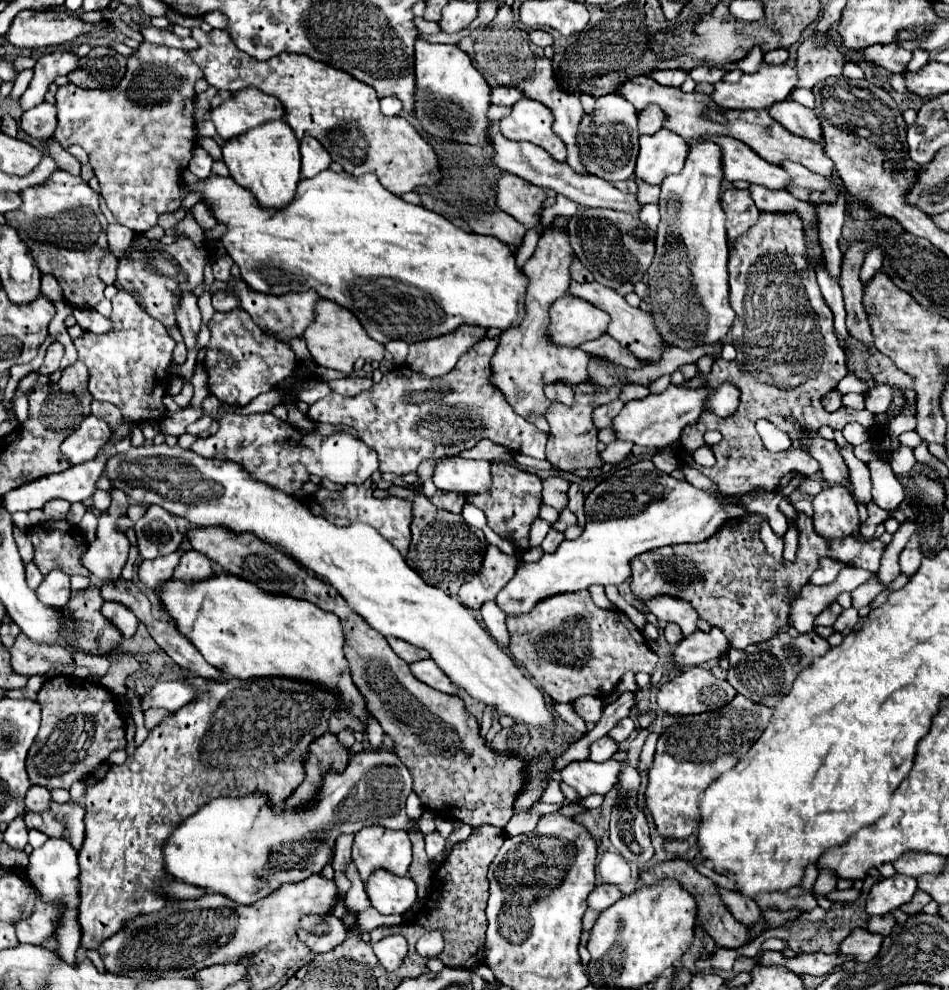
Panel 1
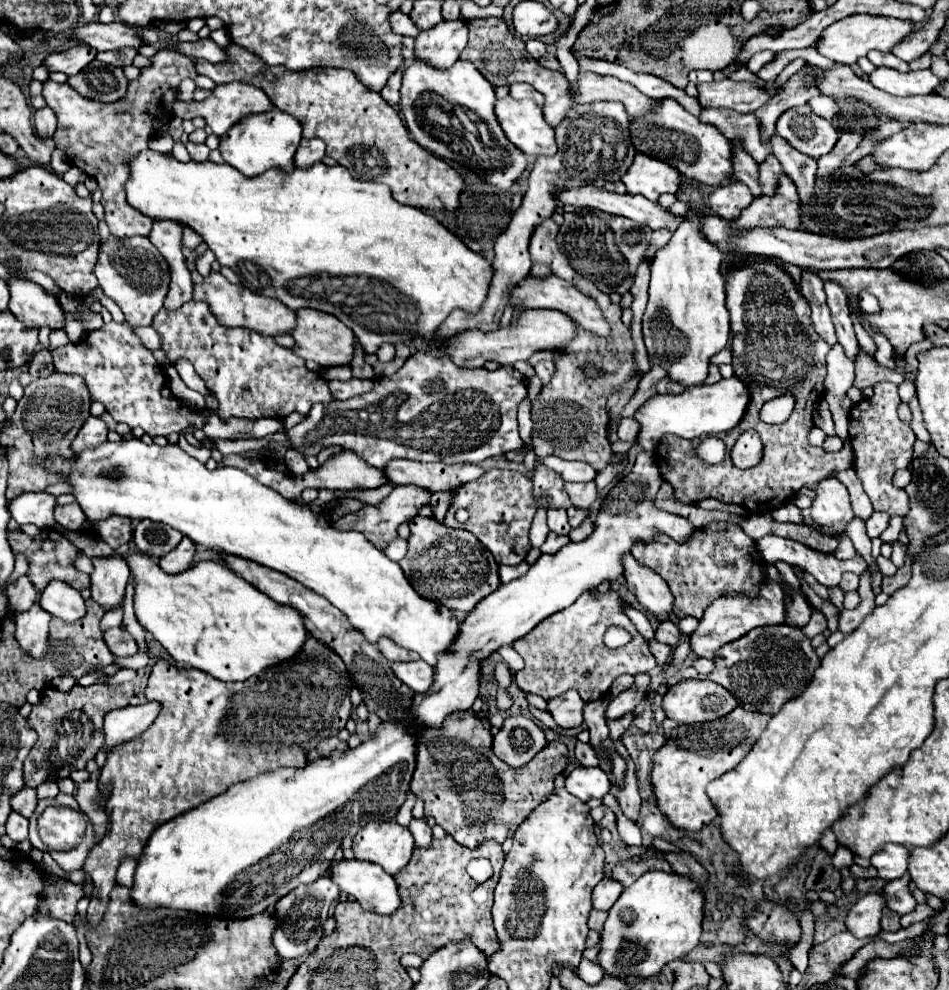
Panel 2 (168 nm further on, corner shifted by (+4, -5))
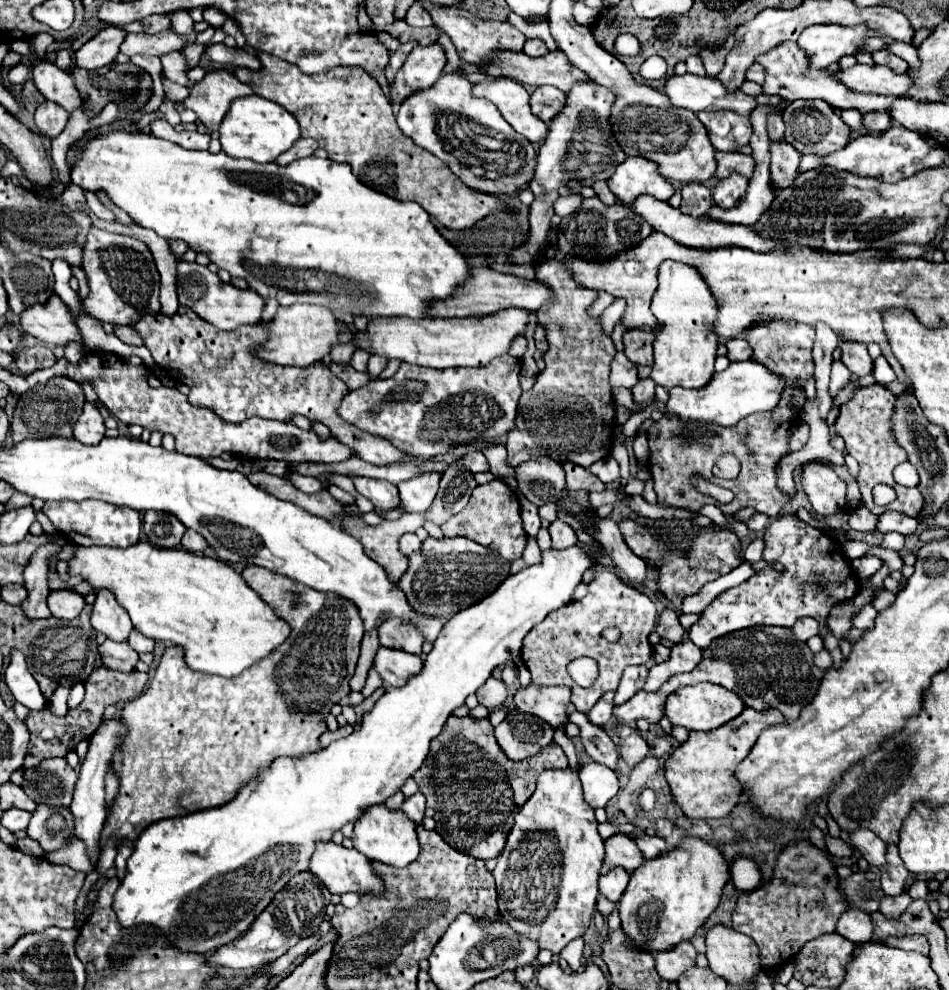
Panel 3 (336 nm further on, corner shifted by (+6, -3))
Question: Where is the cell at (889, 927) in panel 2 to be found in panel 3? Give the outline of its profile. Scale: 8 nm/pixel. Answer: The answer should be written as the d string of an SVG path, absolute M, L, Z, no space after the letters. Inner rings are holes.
M902 892L900 896L884 896L880 902L880 912L886 918L900 918L900 914L904 914L910 902L912 898L908 896L908 892Z

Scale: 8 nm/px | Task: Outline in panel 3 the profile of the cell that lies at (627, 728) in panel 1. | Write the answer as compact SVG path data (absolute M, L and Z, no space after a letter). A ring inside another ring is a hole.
M754 626L746 630L738 630L726 636L716 638L704 652L702 662L696 666L690 674L676 674L658 692L646 694L640 690L640 694L632 696L622 706L616 706L612 716L614 720L622 722L634 722L638 718L648 718L650 724L658 722L662 716L664 700L670 692L674 692L680 686L686 684L698 684L698 682L712 682L720 684L726 690L732 690L740 696L740 700L754 708L754 710L768 710L768 708L780 708L780 712L788 720L796 720L800 714L800 706L808 704L812 696L816 694L822 678L822 670L812 662L812 652L806 646L806 642L800 642L794 638L790 628L776 628L776 626Z

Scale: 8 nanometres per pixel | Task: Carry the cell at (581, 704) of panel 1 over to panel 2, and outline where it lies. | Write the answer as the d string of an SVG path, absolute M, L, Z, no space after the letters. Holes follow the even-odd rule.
M568 690L568 692L548 700L548 706L546 706L546 710L550 712L550 716L554 718L554 722L560 728L582 726L582 722L584 722L582 720L582 708L584 708L584 702L576 690Z

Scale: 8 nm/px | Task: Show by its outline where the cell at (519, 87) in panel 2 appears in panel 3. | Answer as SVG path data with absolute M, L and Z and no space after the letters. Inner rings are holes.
M538 86L530 94L530 106L536 112L536 116L544 122L550 122L562 110L564 102L566 102L566 94L554 86Z

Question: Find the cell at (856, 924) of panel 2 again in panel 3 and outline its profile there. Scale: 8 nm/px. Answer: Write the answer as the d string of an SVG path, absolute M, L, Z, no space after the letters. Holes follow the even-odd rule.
M848 908L838 920L836 932L852 940L854 944L870 942L874 936L874 922L870 918L870 912L860 910L860 908Z

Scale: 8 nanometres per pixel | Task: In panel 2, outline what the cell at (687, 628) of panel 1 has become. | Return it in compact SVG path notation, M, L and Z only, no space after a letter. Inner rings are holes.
M628 552L622 556L624 580L628 590L636 596L636 600L652 612L658 620L672 616L672 596L666 588L666 582L648 566L638 564L638 560Z

